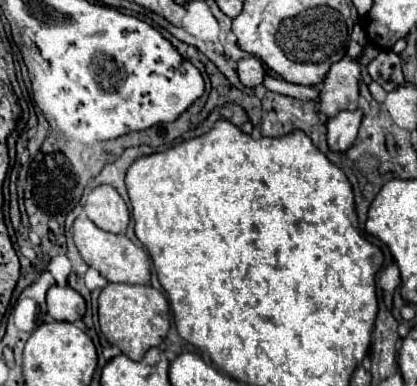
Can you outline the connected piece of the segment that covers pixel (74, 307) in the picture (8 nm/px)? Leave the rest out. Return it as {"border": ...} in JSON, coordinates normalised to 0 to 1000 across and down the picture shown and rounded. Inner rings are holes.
{"border":[[[125,741],[110,762],[110,782],[115,782],[115,813],[129,829],[182,834],[206,808],[201,772],[168,741]]]}

